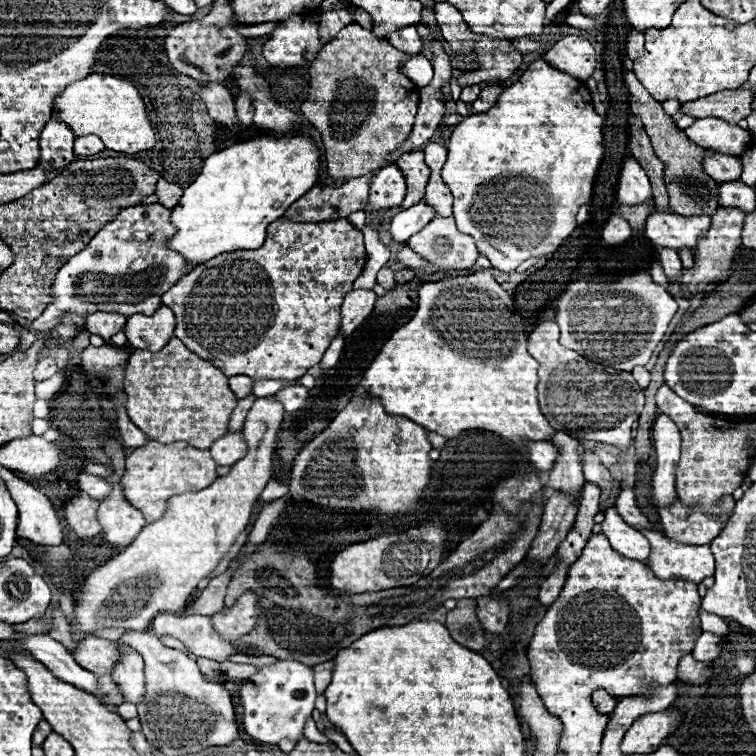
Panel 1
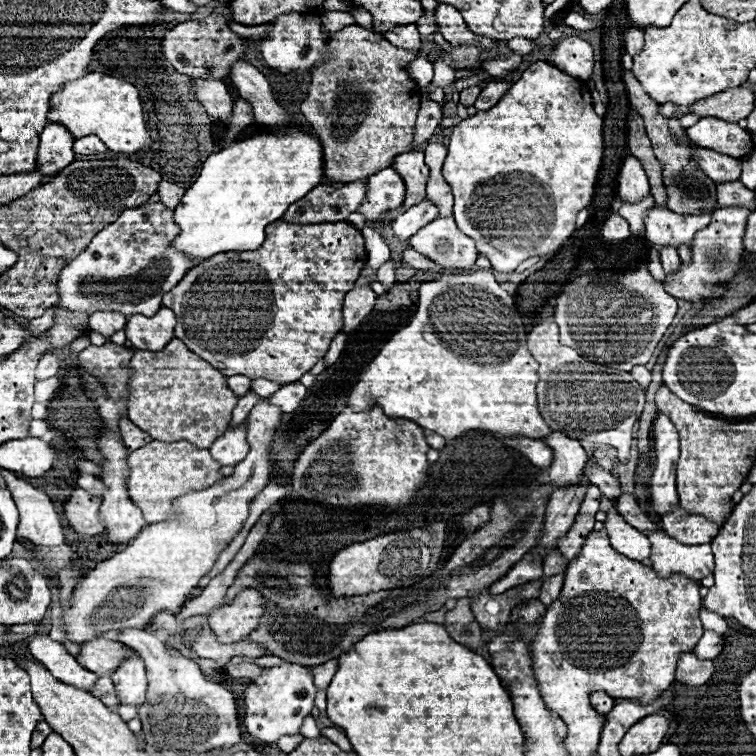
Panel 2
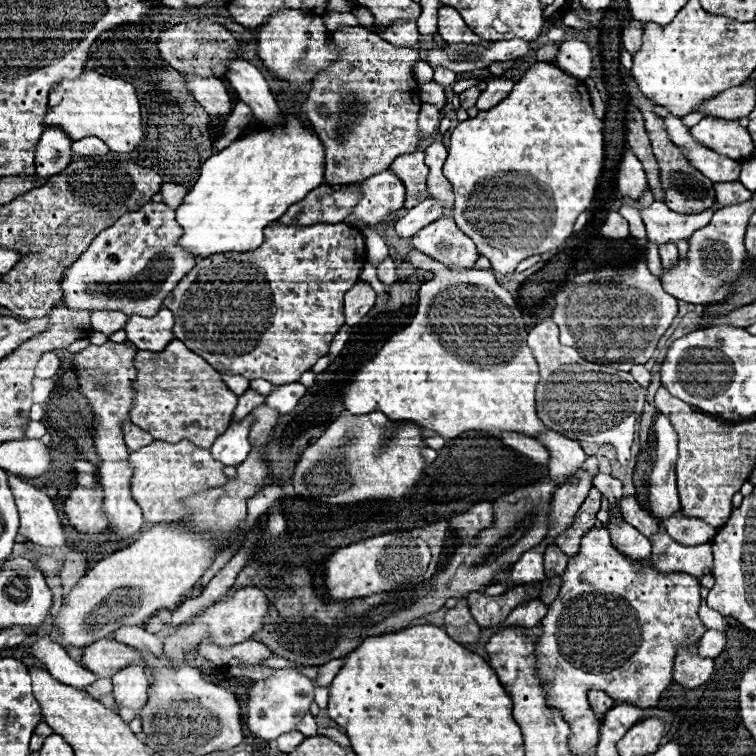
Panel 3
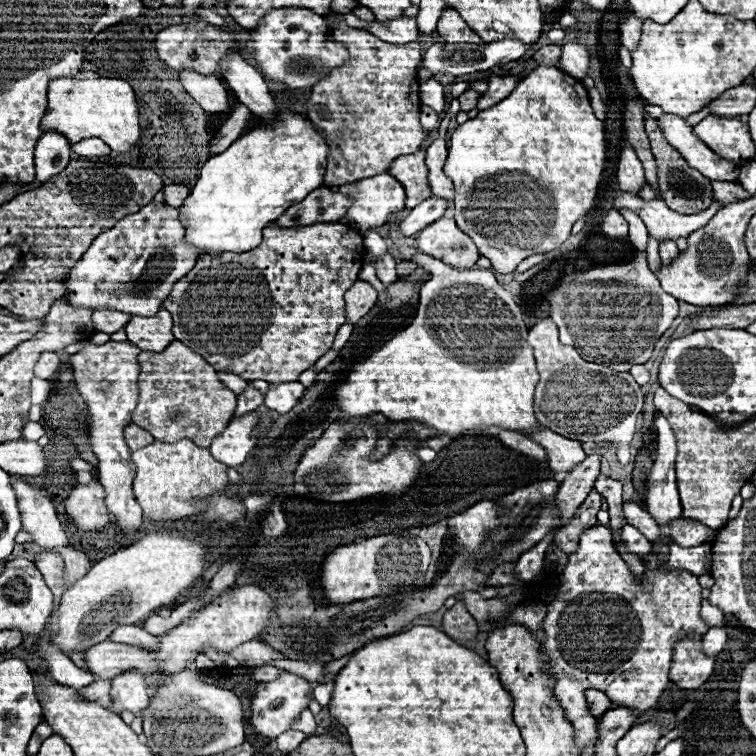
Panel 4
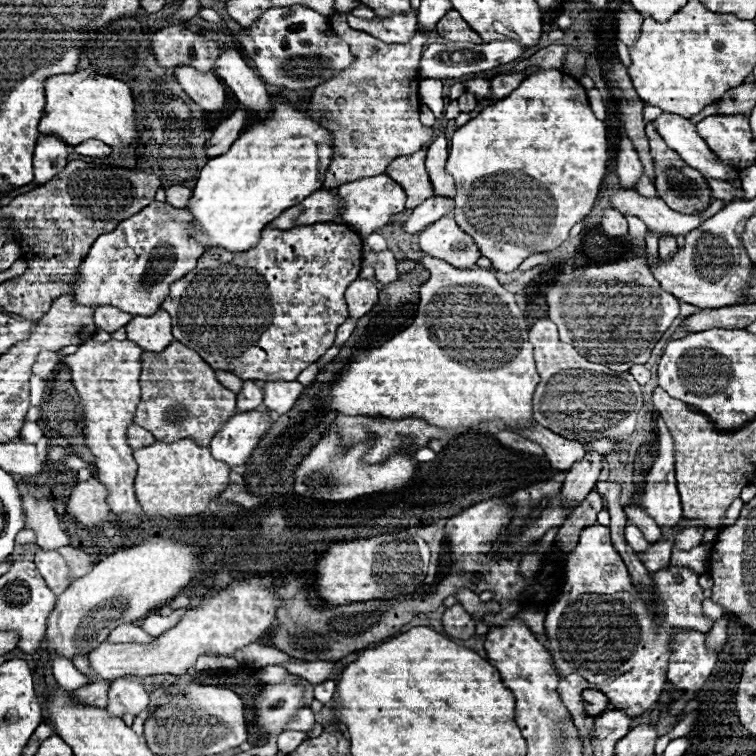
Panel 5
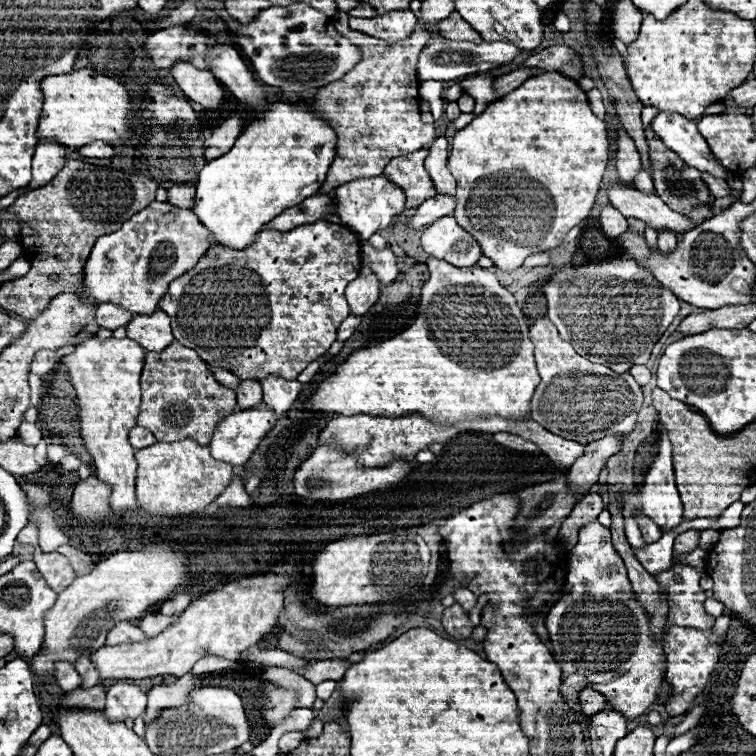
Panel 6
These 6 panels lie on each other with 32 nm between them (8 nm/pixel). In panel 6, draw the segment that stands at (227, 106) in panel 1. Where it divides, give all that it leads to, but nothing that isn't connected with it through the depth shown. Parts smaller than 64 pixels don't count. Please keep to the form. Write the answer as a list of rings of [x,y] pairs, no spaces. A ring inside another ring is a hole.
[[[178,62],[170,68],[174,82],[192,100],[206,110],[214,110],[222,102],[222,86],[212,78],[208,70],[200,70],[190,62]]]

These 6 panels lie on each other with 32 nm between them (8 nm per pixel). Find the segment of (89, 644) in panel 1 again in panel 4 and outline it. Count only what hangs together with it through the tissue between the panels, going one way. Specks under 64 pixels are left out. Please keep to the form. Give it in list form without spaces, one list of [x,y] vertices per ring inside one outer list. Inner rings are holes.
[[[256,582],[244,586],[234,584],[224,594],[220,594],[200,610],[192,612],[176,628],[166,632],[160,638],[160,646],[156,650],[144,650],[140,646],[116,644],[104,640],[86,652],[86,662],[90,672],[94,672],[98,678],[108,678],[108,680],[116,678],[116,674],[124,674],[124,670],[140,670],[140,674],[144,676],[156,672],[178,674],[180,670],[186,670],[196,660],[196,656],[202,654],[202,650],[206,648],[232,652],[236,646],[256,640],[258,634],[264,630],[264,626],[268,626],[268,618],[274,608],[276,608],[276,600],[272,600],[270,594],[260,584]]]

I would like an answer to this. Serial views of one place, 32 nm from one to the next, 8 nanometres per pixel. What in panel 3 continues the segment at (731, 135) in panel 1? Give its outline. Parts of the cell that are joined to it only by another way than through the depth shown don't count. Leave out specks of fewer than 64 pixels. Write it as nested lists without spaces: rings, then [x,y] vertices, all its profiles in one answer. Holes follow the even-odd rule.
[[[706,116],[690,130],[700,144],[708,146],[710,150],[726,158],[744,162],[754,154],[754,142],[740,122],[728,122],[724,118]]]

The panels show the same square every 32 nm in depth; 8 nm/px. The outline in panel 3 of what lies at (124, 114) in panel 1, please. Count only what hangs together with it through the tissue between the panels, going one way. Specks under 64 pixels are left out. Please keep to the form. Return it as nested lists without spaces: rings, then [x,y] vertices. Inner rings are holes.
[[[84,72],[76,80],[60,80],[50,92],[44,126],[64,130],[72,142],[96,136],[114,152],[132,152],[144,140],[140,104],[134,86],[120,78],[100,76],[98,72]]]

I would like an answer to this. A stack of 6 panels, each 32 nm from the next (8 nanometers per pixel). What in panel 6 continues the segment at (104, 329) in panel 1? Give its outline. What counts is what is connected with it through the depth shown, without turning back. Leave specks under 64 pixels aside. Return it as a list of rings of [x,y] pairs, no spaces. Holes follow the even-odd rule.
[[[102,302],[102,304],[98,304],[98,310],[96,310],[96,322],[108,330],[126,326],[132,318],[134,318],[132,312],[124,310],[118,304],[112,304],[112,302]]]

